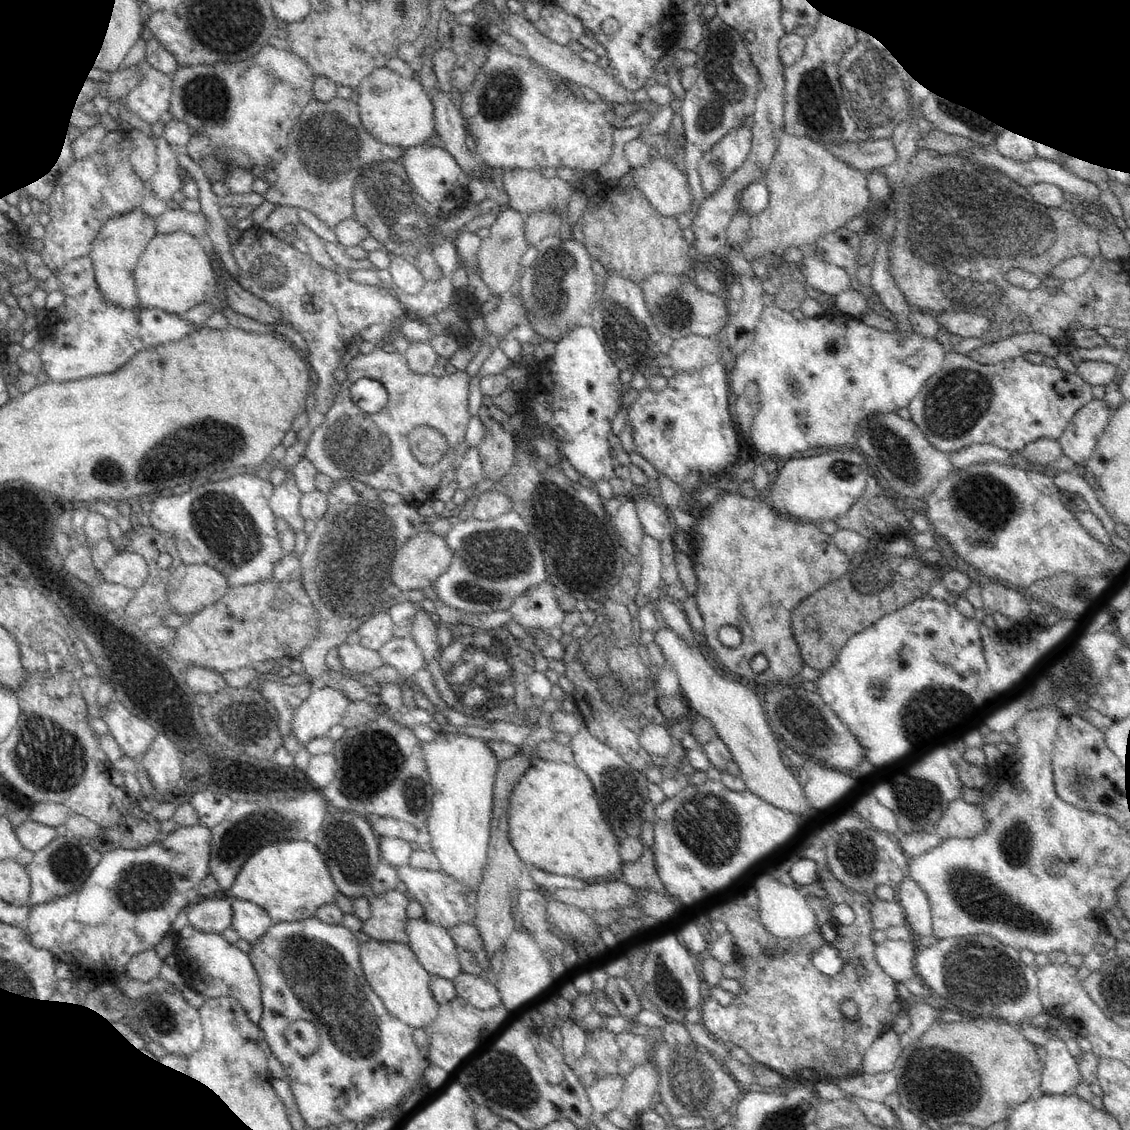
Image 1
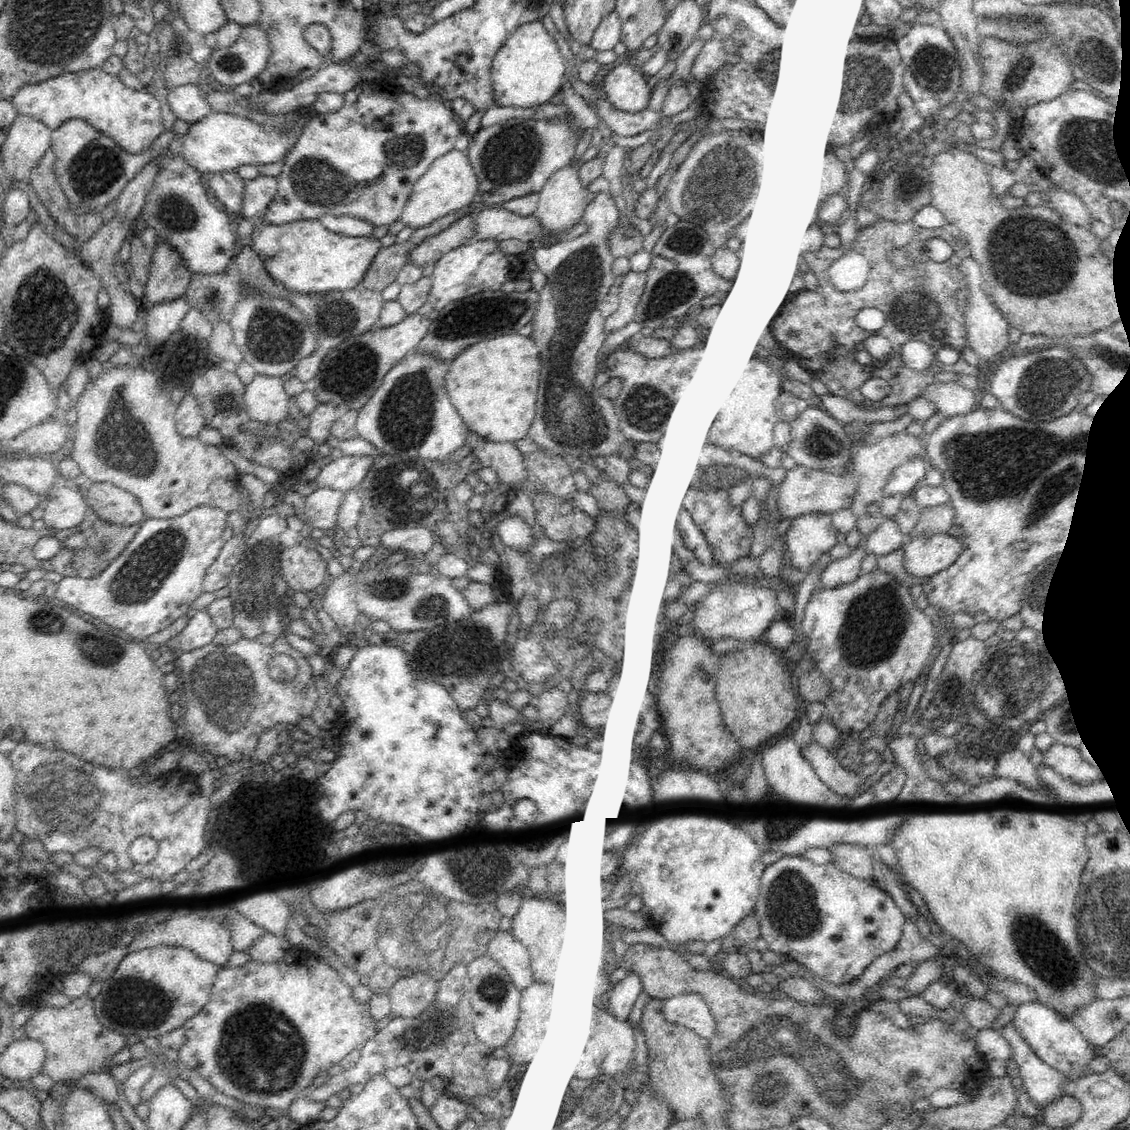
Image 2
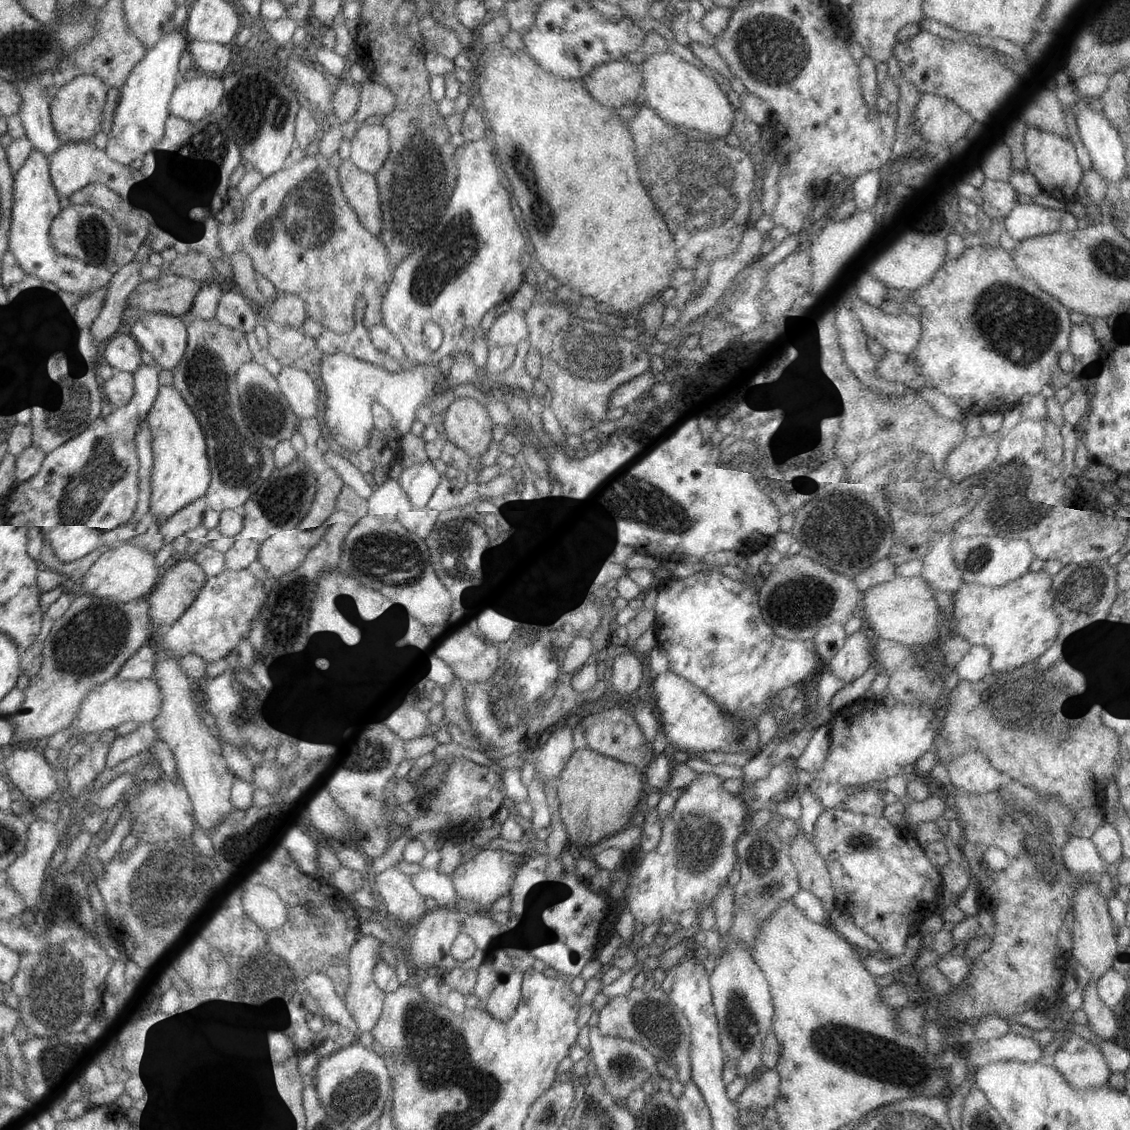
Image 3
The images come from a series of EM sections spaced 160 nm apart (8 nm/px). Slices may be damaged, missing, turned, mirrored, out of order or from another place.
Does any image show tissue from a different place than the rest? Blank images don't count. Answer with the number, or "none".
none

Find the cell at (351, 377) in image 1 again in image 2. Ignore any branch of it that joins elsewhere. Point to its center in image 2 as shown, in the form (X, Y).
(231, 702)

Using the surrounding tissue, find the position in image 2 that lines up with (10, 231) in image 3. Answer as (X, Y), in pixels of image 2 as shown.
(81, 65)

